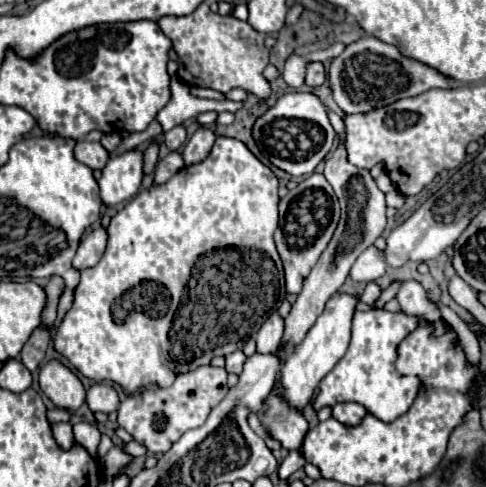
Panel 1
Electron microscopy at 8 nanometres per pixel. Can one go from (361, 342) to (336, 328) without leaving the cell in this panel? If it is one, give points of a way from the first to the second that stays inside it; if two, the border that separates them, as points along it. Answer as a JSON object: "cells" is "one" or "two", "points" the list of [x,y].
{"cells":"two","points":[[318,388],[320,381],[334,369],[338,361],[346,354],[351,341],[352,319],[357,310]]}

